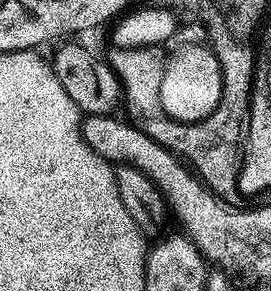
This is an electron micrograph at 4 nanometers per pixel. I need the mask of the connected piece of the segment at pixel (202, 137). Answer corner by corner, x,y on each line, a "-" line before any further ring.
162,50
158,55
116,55
114,51
110,52
109,64
121,84
121,103
122,106
127,106
126,118
141,133
160,143
166,151
173,151
186,160
194,174
207,184
214,195
227,203
238,204
241,199
239,170
243,164
251,116
251,94
247,92
247,75
253,77
255,69
227,71
227,95
221,93
220,103
212,115
199,123
179,123
165,114
161,97
155,99
155,91
151,91
151,87
155,87
155,79
162,79
159,68
164,62
165,55

